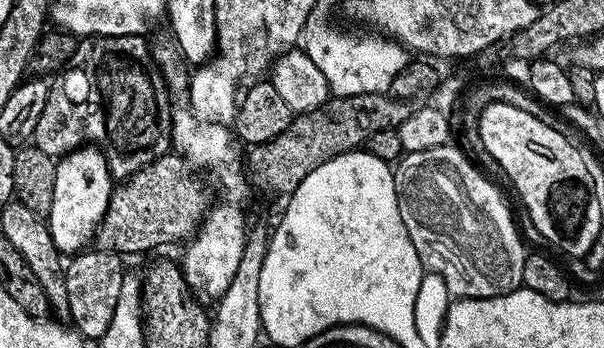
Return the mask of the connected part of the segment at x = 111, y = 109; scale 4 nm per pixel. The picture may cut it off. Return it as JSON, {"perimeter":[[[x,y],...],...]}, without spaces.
{"perimeter":[[[143,34],[122,37],[89,35],[81,38],[77,42],[71,64],[59,72],[60,83],[51,84],[46,109],[42,109],[42,121],[38,121],[34,146],[42,149],[42,153],[56,157],[61,154],[60,147],[75,149],[100,141],[96,139],[105,139],[109,147],[108,169],[116,181],[131,179],[136,171],[141,171],[146,165],[169,154],[172,147],[174,103],[168,100],[169,84],[160,70],[159,63],[156,62],[153,48],[148,48],[144,38]]]}

